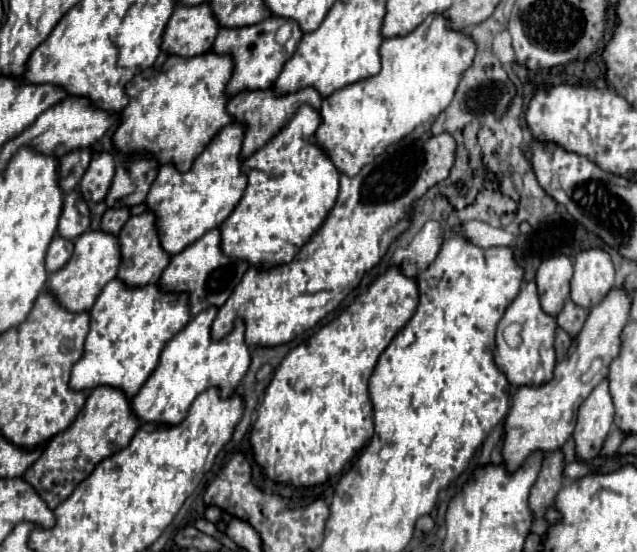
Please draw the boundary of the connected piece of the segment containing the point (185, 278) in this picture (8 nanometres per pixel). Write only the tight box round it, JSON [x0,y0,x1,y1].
[160,229,250,315]

